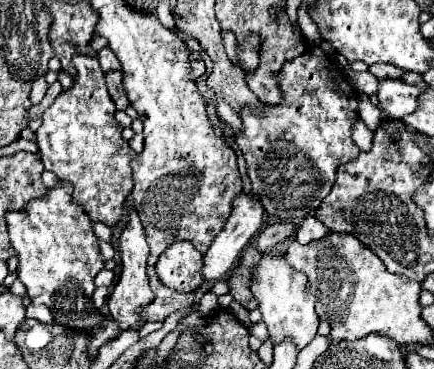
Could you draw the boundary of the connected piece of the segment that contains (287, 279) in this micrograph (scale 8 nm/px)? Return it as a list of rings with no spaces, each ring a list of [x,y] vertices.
[[[263,256],[255,272],[257,276],[253,278],[251,292],[259,300],[259,310],[271,342],[281,344],[285,338],[291,338],[297,352],[303,350],[315,338],[319,326],[319,316],[315,314],[315,296],[307,290],[307,276],[293,270],[279,256]]]

